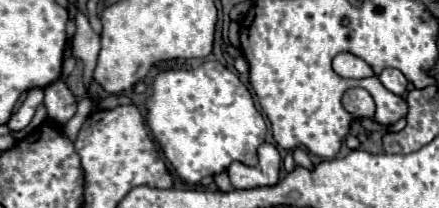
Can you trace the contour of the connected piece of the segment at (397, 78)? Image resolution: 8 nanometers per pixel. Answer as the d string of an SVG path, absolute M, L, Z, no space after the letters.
M385 69L381 75L379 75L379 79L381 79L381 83L389 89L389 91L393 91L393 93L397 93L397 95L405 95L405 91L409 89L409 81L405 79L405 75L399 71L399 69Z

